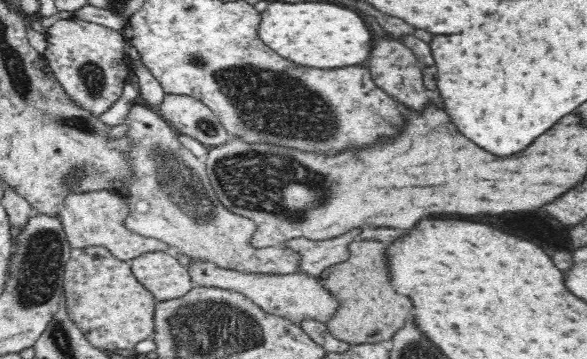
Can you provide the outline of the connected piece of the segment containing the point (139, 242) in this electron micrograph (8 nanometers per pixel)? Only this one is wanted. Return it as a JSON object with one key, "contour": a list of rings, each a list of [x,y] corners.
{"contour":[[[70,191],[59,207],[58,216],[62,219],[64,232],[71,249],[86,249],[92,246],[106,248],[114,258],[131,261],[138,256],[152,252],[164,252],[174,255],[168,245],[157,238],[140,236],[128,230],[124,225],[128,207],[114,191]]]}

